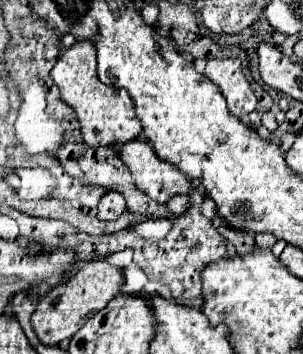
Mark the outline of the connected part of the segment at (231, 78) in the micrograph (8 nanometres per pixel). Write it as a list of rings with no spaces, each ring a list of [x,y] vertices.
[[[209,59],[205,75],[221,87],[229,109],[237,117],[243,117],[255,109],[257,97],[251,85],[247,83],[245,75],[241,73],[239,59]]]

